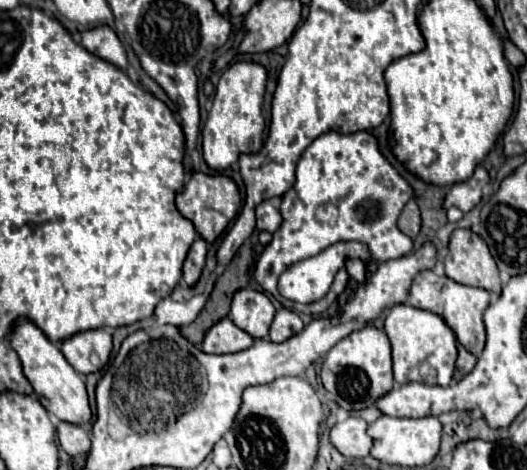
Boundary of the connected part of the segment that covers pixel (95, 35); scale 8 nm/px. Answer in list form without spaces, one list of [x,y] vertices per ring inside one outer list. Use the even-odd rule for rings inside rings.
[[[100,25],[94,29],[86,29],[82,31],[82,45],[94,53],[100,59],[106,59],[110,63],[114,63],[120,69],[126,69],[126,53],[124,47],[118,39],[118,35],[114,33],[114,29],[110,29],[108,25]]]

